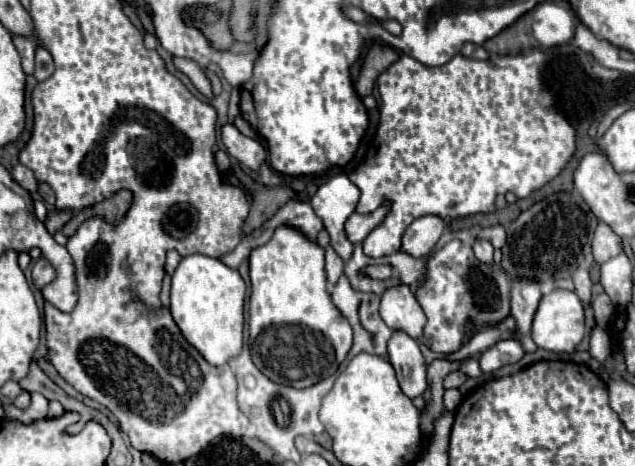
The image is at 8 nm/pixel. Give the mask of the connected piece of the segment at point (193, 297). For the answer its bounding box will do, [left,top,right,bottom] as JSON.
[170,255,246,365]

